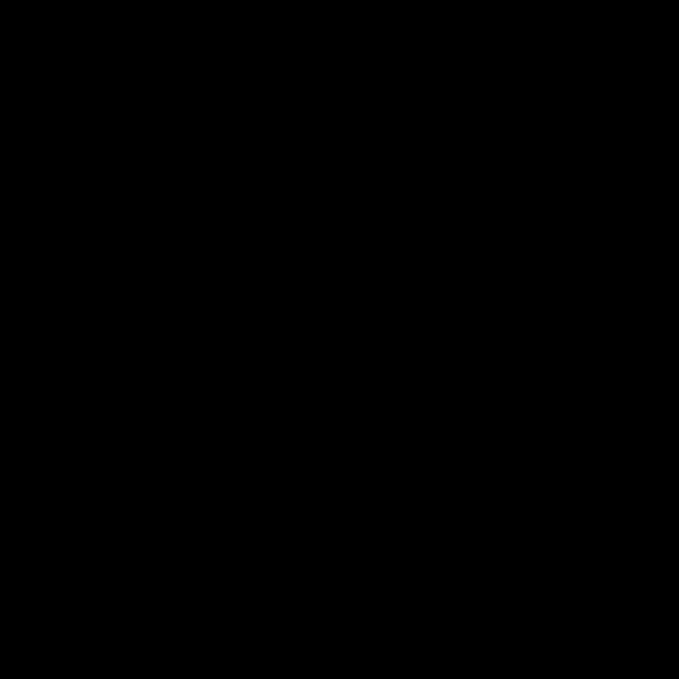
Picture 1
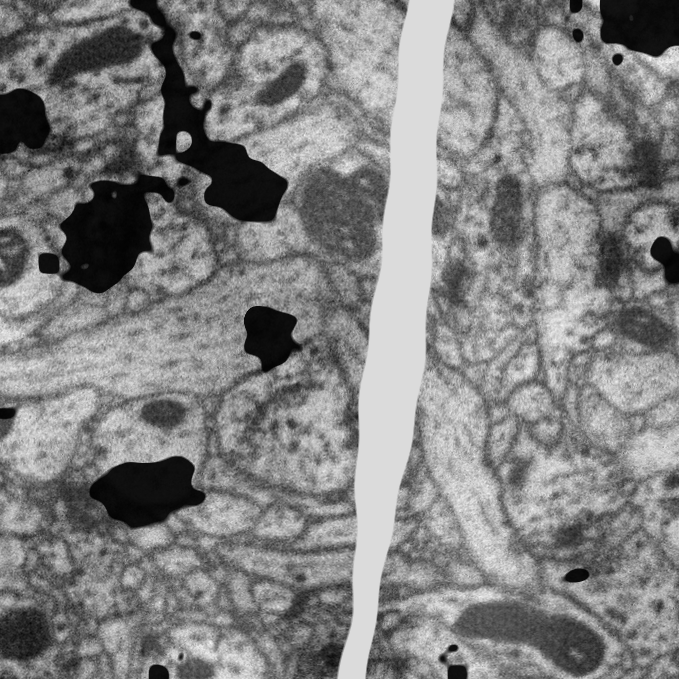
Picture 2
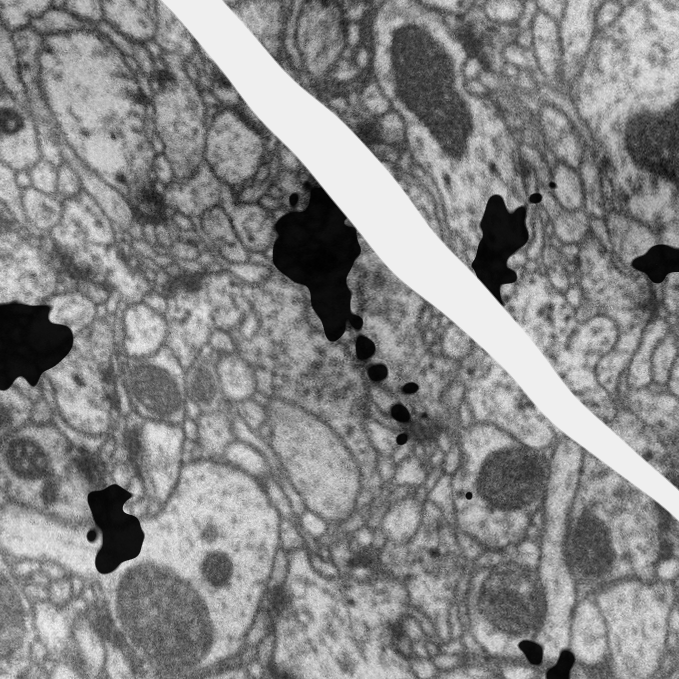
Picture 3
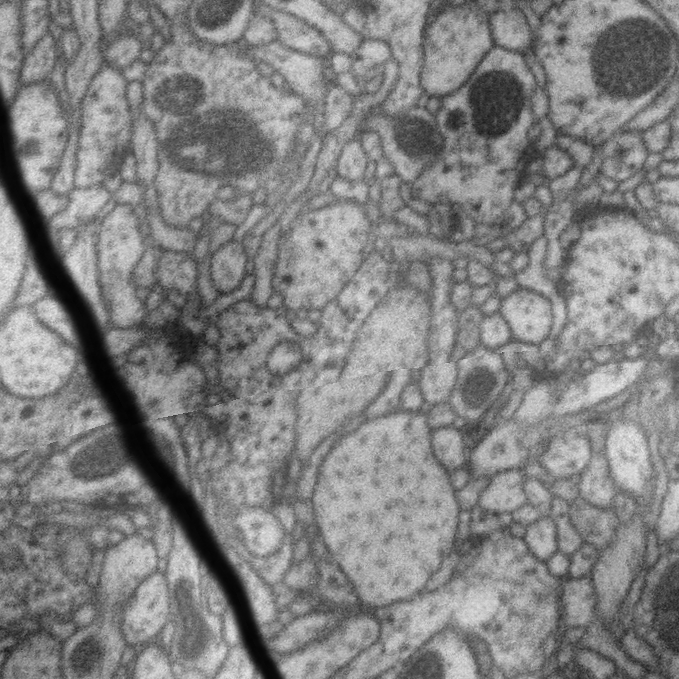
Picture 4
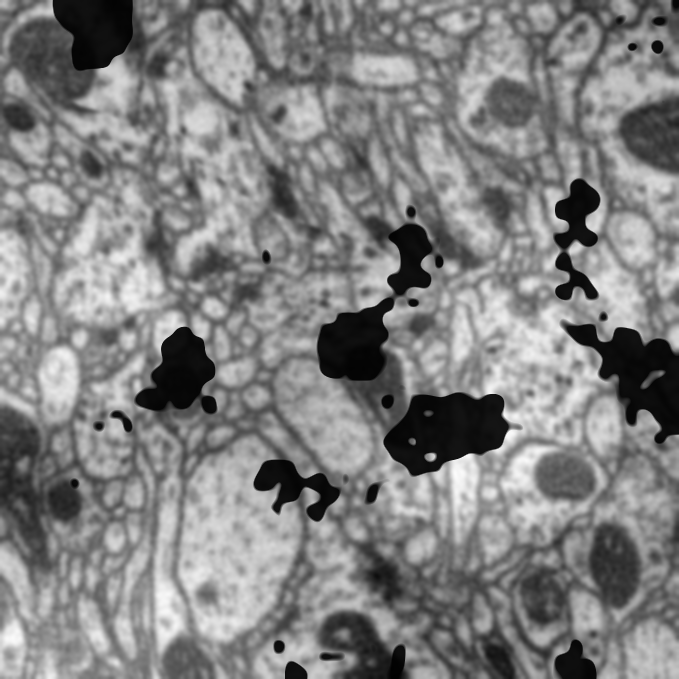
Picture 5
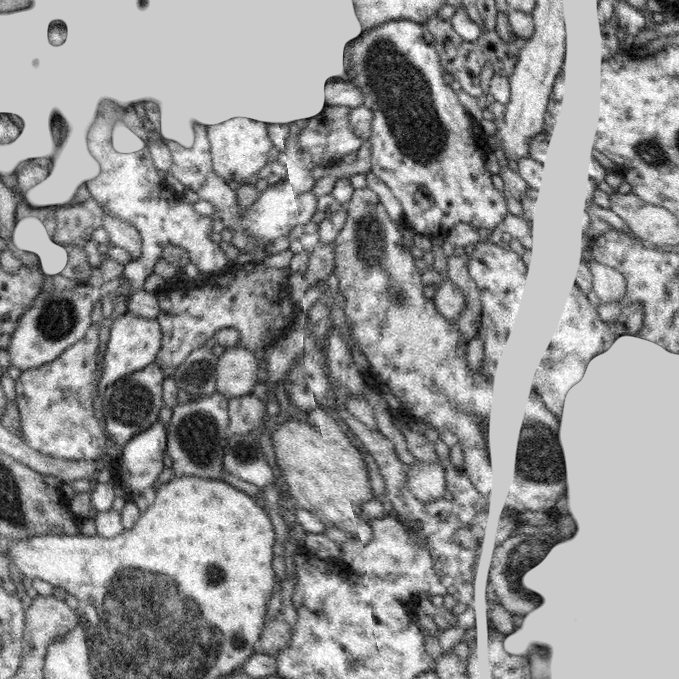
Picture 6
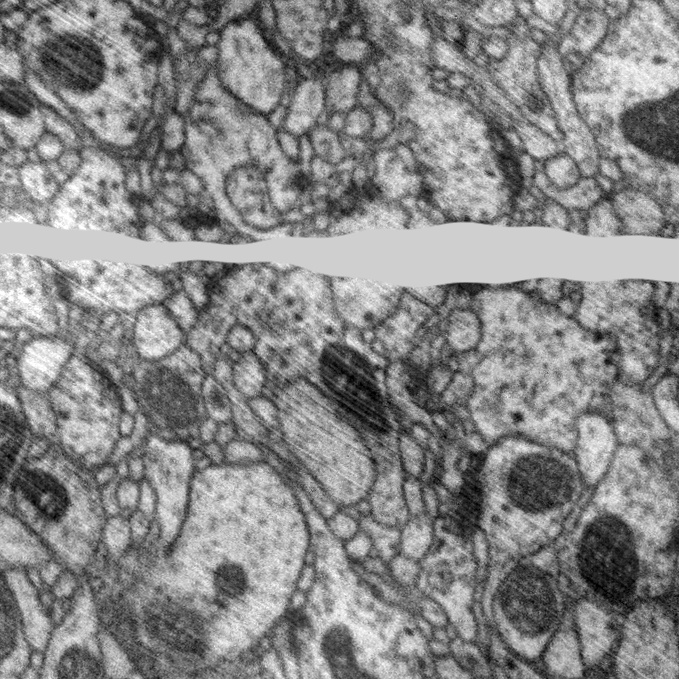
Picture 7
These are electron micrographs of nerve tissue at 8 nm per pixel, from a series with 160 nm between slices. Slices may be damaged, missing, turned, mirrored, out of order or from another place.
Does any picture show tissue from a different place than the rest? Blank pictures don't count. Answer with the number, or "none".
2

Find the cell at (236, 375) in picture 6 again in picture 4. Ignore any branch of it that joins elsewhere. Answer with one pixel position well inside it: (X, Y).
(437, 381)

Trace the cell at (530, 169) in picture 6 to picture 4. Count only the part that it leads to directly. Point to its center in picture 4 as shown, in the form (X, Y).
(120, 249)

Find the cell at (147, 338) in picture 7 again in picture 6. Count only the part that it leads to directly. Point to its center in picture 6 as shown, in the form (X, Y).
(132, 345)

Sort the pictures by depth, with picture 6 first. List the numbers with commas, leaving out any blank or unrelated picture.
6, 3, 7, 5, 4

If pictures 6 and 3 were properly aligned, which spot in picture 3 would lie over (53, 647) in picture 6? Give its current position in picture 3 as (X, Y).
(61, 635)

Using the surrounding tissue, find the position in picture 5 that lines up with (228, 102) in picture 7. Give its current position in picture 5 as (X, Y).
(209, 108)

